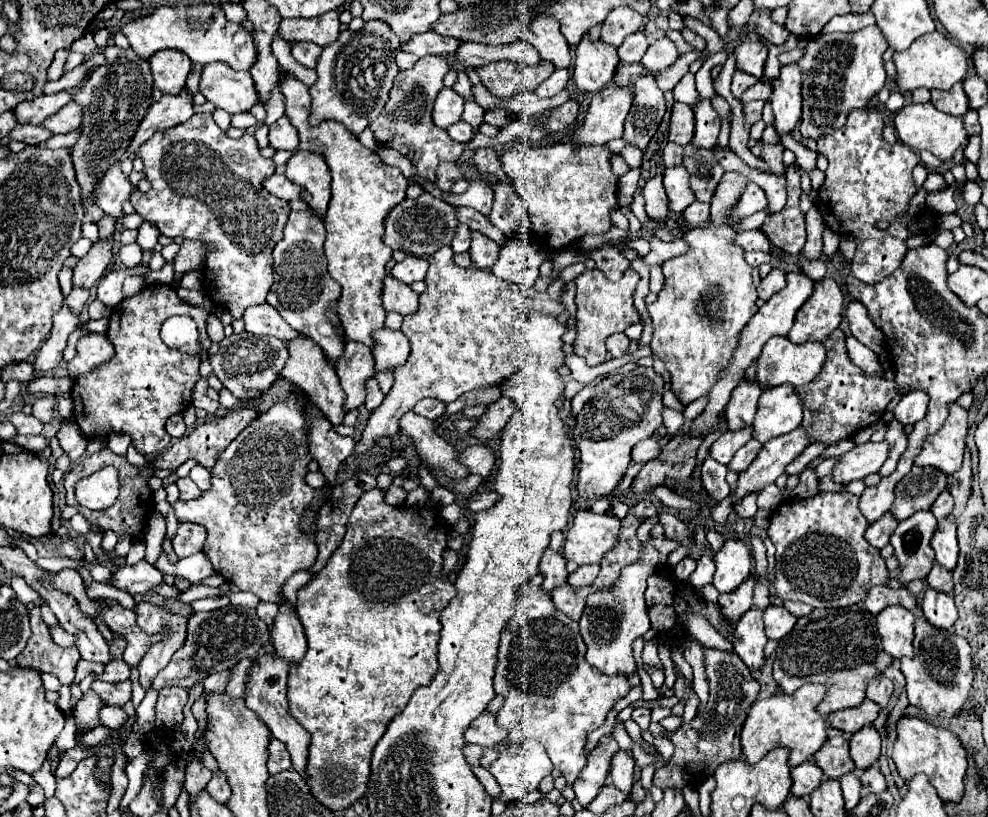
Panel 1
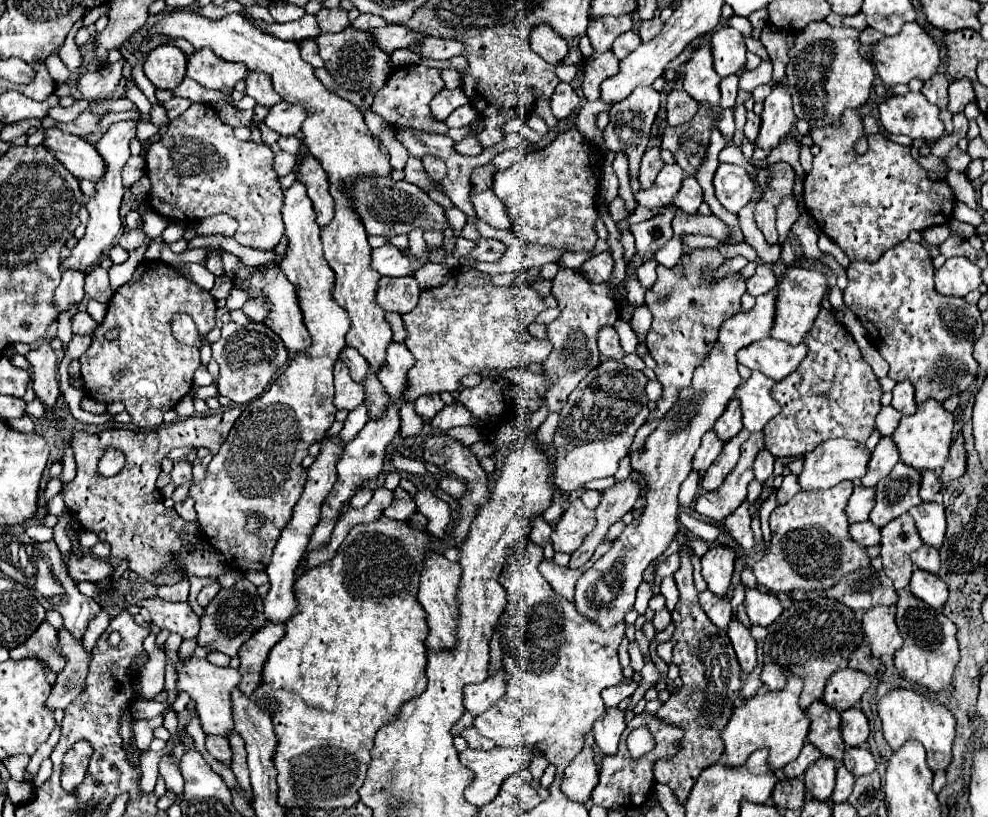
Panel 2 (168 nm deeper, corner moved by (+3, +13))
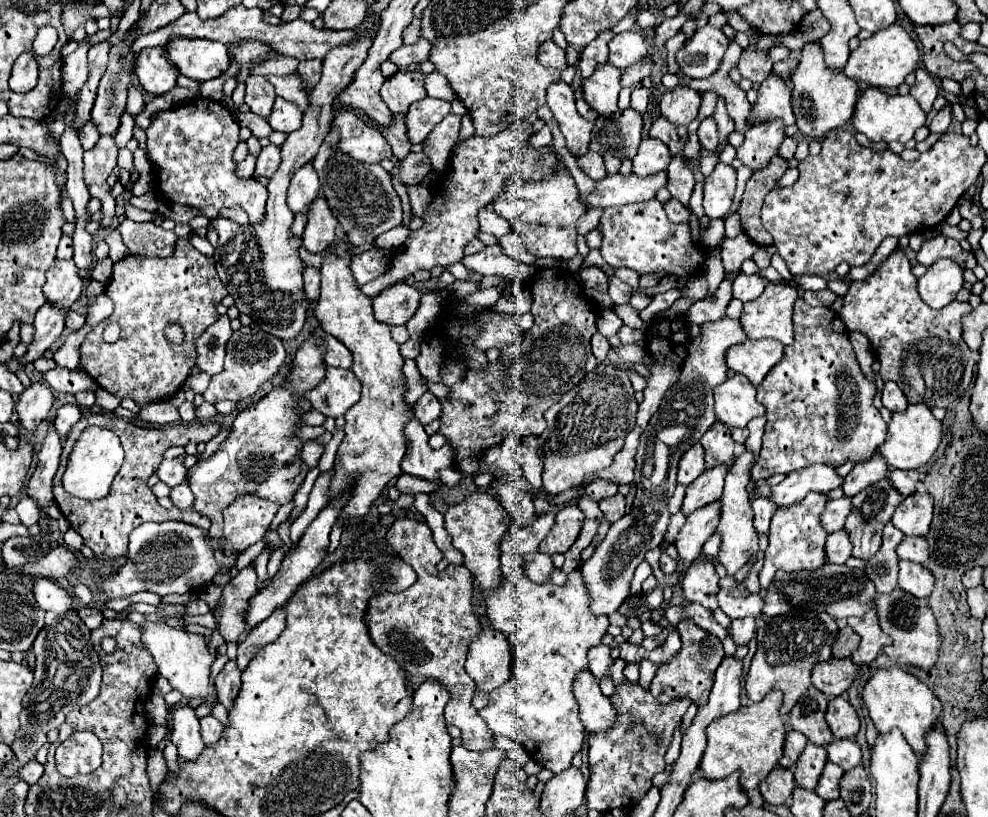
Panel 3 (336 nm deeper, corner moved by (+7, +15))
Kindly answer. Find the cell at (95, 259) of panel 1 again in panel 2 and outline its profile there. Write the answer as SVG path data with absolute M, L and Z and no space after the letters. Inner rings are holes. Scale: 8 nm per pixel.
M66 271L62 273L62 283L54 291L52 305L58 309L58 315L68 311L72 305L80 305L84 297L84 275L78 271Z

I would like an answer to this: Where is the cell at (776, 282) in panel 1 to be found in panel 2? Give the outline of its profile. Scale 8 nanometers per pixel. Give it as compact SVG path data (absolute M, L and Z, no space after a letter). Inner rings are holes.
M760 263L756 267L756 273L746 279L746 291L752 295L752 297L758 297L758 295L764 295L768 291L772 291L776 287L776 277L772 273L772 267L766 265L766 263Z

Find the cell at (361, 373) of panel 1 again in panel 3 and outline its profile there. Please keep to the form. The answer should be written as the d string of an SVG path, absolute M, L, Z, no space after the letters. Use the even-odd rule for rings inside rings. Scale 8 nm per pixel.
M328 367L324 381L306 393L306 399L316 411L326 417L342 417L346 411L360 401L360 381L346 369Z

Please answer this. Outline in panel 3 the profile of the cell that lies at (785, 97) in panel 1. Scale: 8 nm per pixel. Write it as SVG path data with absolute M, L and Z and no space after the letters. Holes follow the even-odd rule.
M776 119L752 125L744 133L744 143L738 147L738 159L754 171L764 167L778 153L778 147L786 137L784 131L786 125Z

